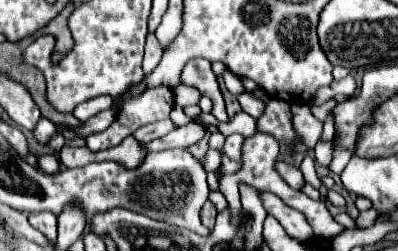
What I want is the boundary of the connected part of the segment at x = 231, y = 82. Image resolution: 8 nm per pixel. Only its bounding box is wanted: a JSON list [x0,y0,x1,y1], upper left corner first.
[222,69,246,95]

